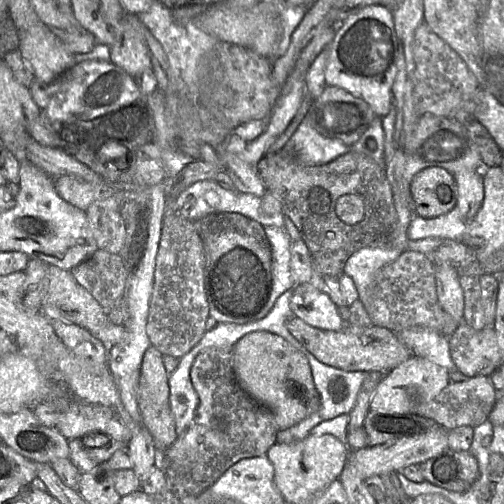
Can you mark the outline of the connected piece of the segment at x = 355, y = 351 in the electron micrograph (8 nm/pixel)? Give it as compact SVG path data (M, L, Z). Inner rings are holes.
M297 316L286 322L286 327L299 344L319 362L344 371L363 373L388 373L415 354L390 330L377 326L366 328L348 324L338 331L327 331L312 327Z

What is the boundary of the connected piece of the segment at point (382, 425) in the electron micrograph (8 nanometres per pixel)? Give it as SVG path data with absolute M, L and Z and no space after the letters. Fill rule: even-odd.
M374 410L367 412L362 429L367 434L369 447L447 430L438 422L416 414L390 414Z

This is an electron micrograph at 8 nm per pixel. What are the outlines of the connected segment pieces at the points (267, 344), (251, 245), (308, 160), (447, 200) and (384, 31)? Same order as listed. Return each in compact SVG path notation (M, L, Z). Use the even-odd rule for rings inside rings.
M253 332L234 346L232 363L239 386L274 415L278 431L287 430L320 408L320 396L304 354L283 338L268 332Z
M212 213L194 221L202 238L205 255L205 292L209 313L218 323L245 324L264 318L276 303L272 288L272 250L264 226L238 213Z
M309 115L286 143L286 150L300 163L308 166L329 163L347 153L350 147L339 139L321 135Z
M427 167L411 182L415 213L430 219L444 215L457 204L458 191L454 176L442 167Z
M366 6L349 15L329 45L324 75L328 86L342 88L365 101L379 117L392 107L392 87L398 71L398 42L392 11L385 6Z

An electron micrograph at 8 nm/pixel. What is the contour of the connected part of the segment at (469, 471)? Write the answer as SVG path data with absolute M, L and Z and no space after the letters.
M446 450L419 464L426 481L453 492L465 492L479 476L477 459L468 452Z

